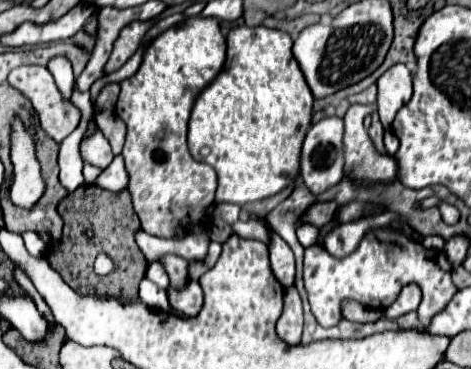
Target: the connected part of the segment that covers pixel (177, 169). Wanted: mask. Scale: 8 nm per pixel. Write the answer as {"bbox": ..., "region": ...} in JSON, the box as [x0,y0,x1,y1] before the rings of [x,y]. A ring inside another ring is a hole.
{"bbox":[115,16,225,238],"region":[[[193,16],[185,22],[171,26],[151,40],[143,52],[139,70],[121,82],[121,94],[115,106],[119,118],[127,124],[127,140],[123,146],[125,168],[129,174],[129,192],[133,210],[141,220],[141,228],[161,238],[173,238],[175,228],[187,228],[203,218],[203,208],[213,200],[217,174],[209,164],[193,160],[187,148],[187,122],[197,94],[217,76],[225,62],[225,36],[221,34],[217,18]]]}

